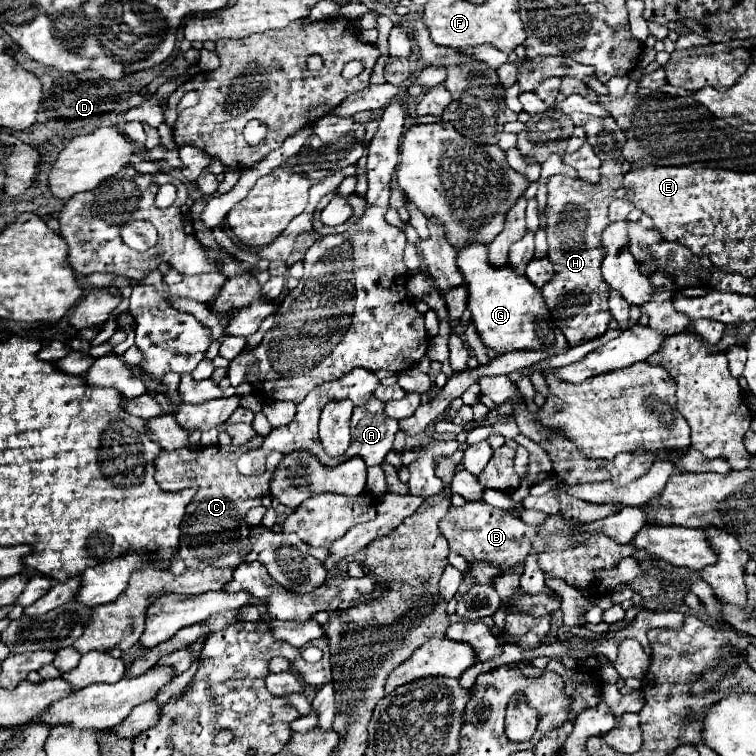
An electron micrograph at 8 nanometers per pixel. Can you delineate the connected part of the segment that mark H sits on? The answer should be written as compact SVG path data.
M605 161L601 165L601 183L591 185L581 179L571 179L563 175L555 175L549 179L549 199L545 207L547 217L547 257L555 265L555 275L549 283L543 285L541 293L553 315L553 321L563 331L571 345L579 345L587 339L599 337L607 331L607 323L611 319L609 309L605 307L605 295L609 295L607 283L601 279L601 231L609 225L607 205L621 185L621 161Z

